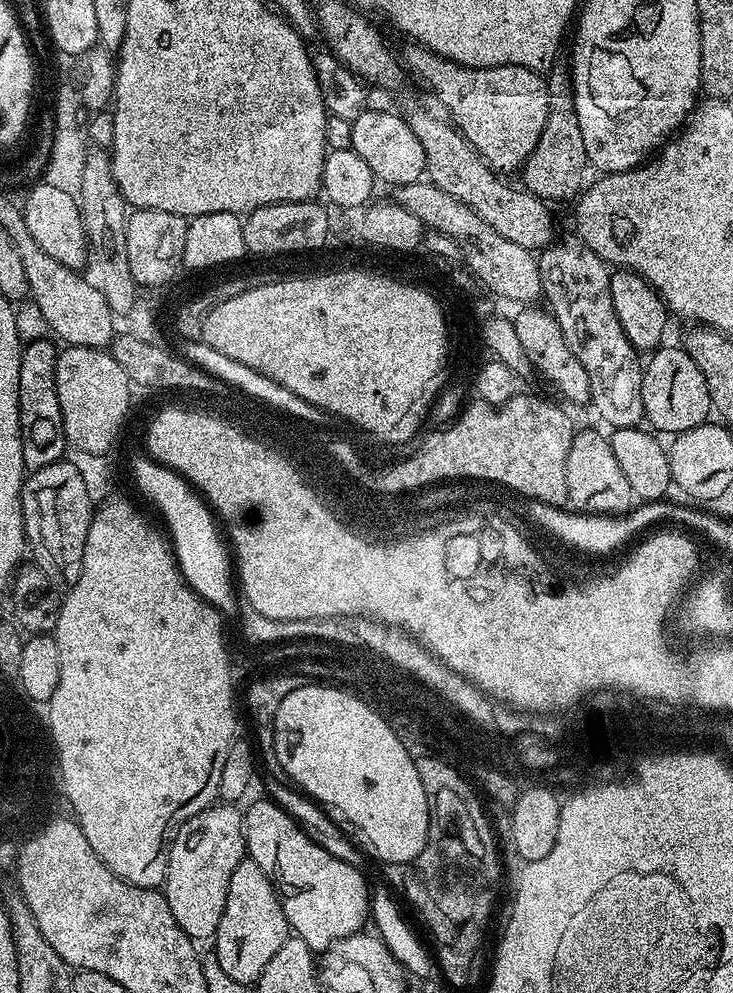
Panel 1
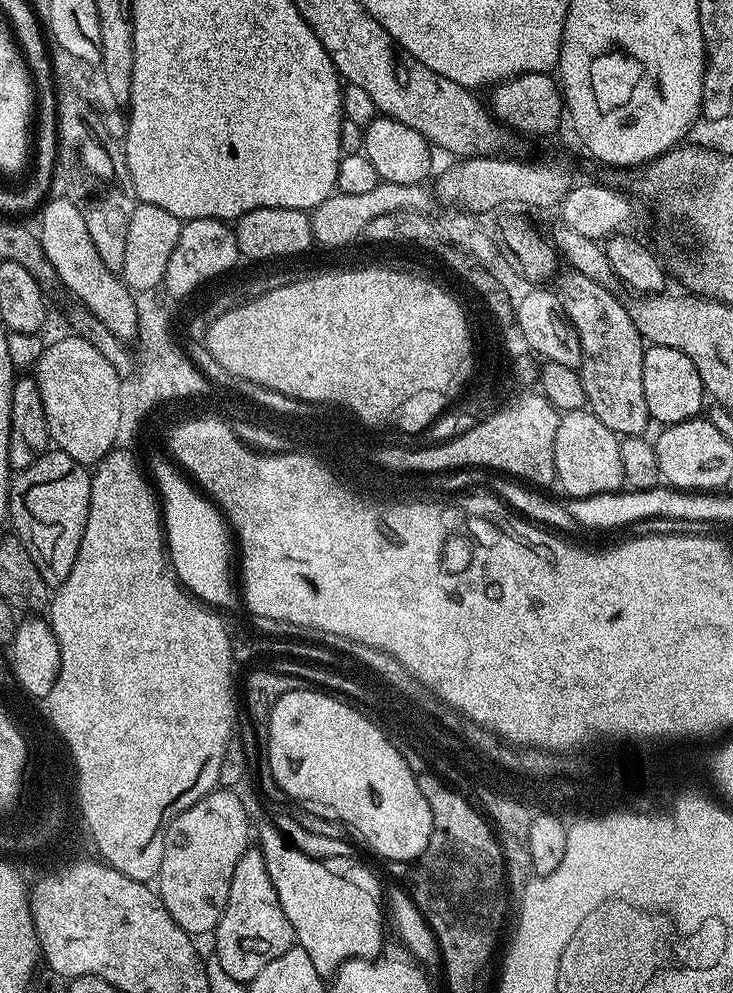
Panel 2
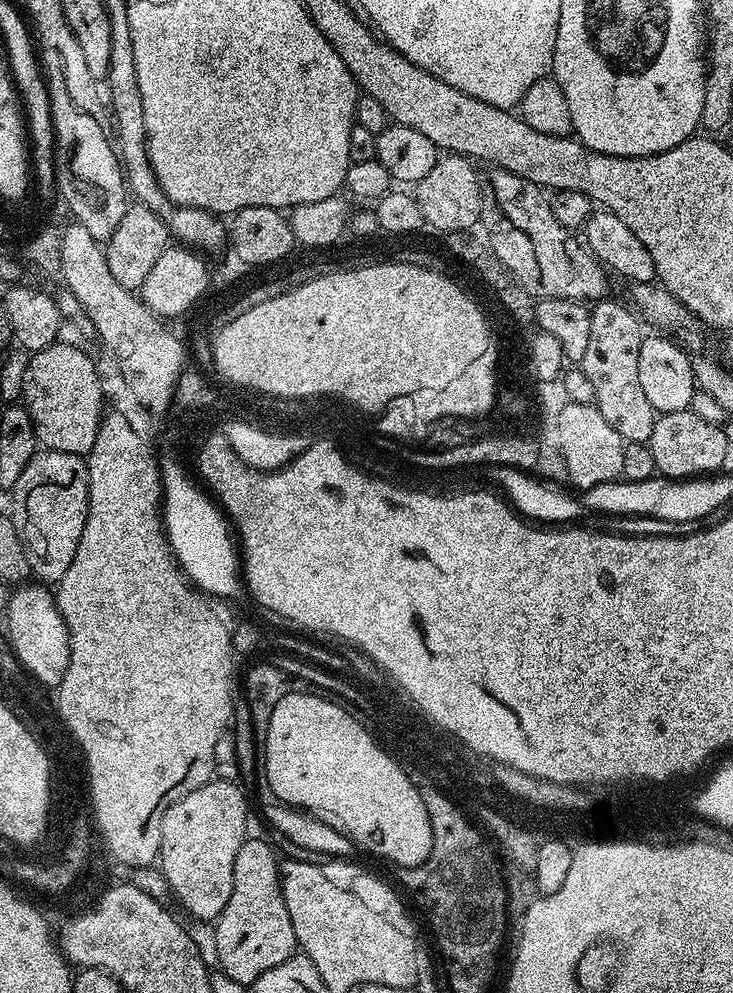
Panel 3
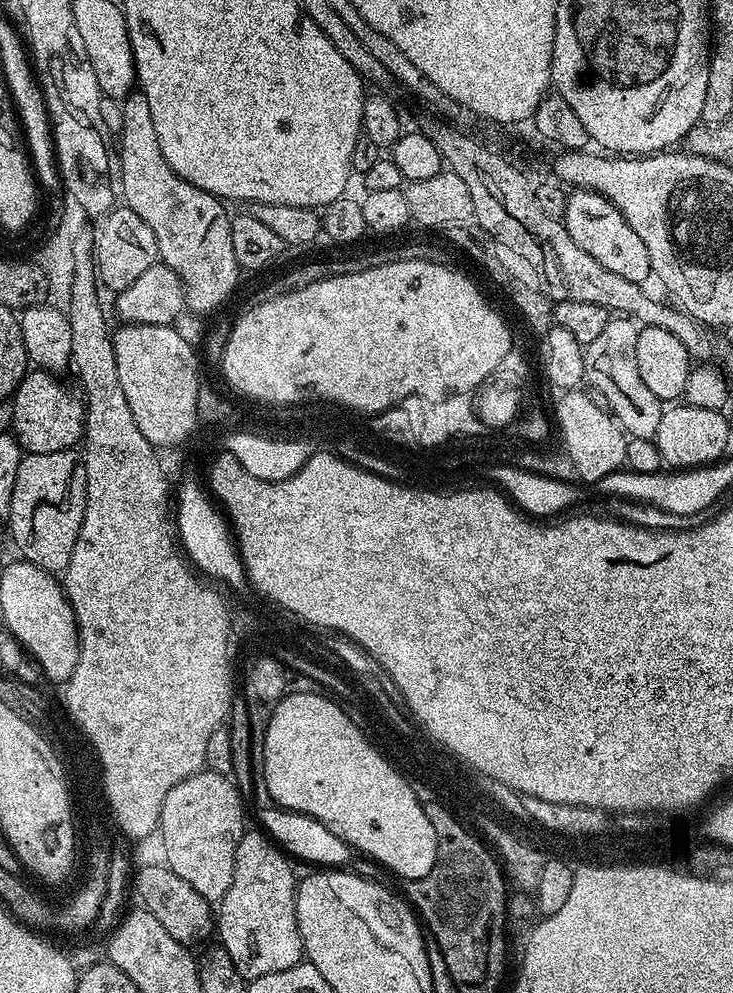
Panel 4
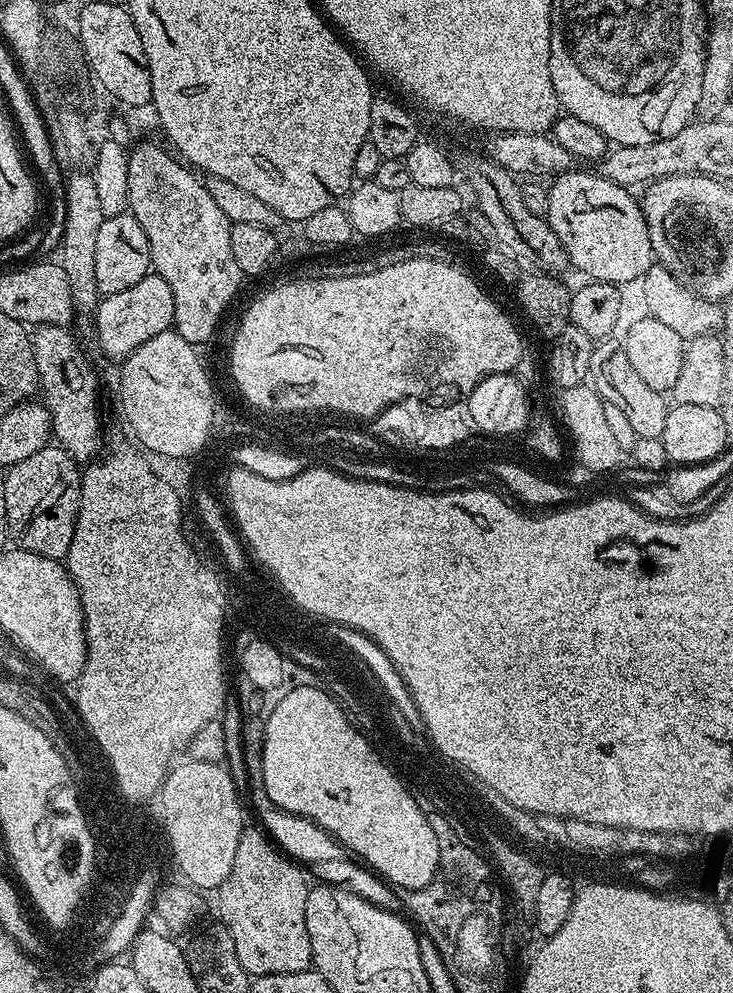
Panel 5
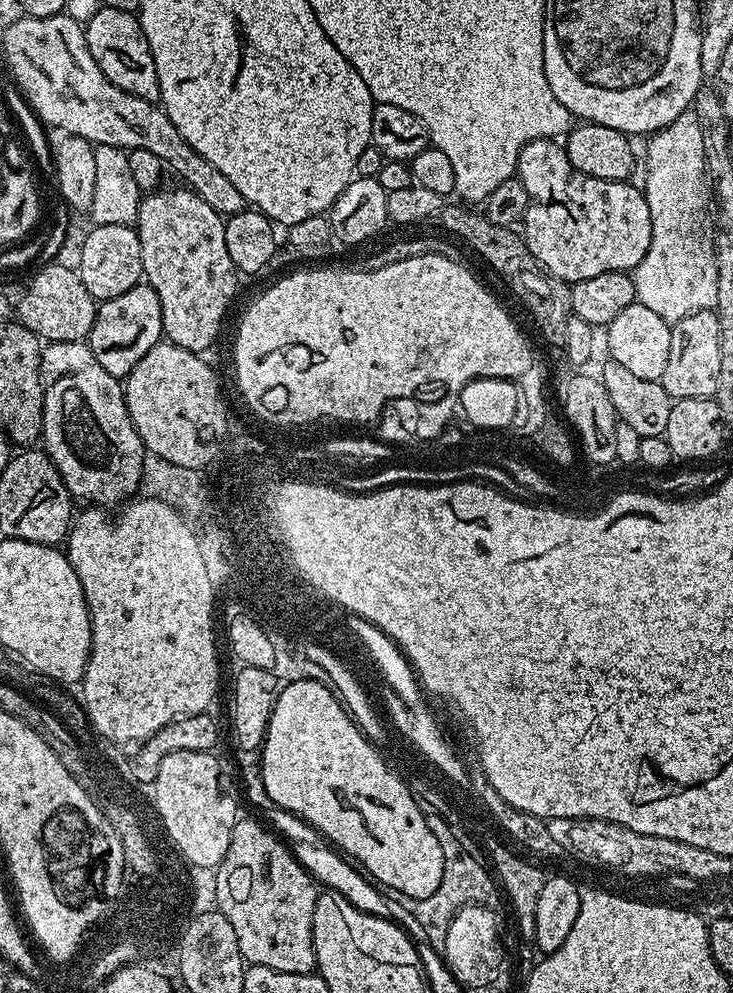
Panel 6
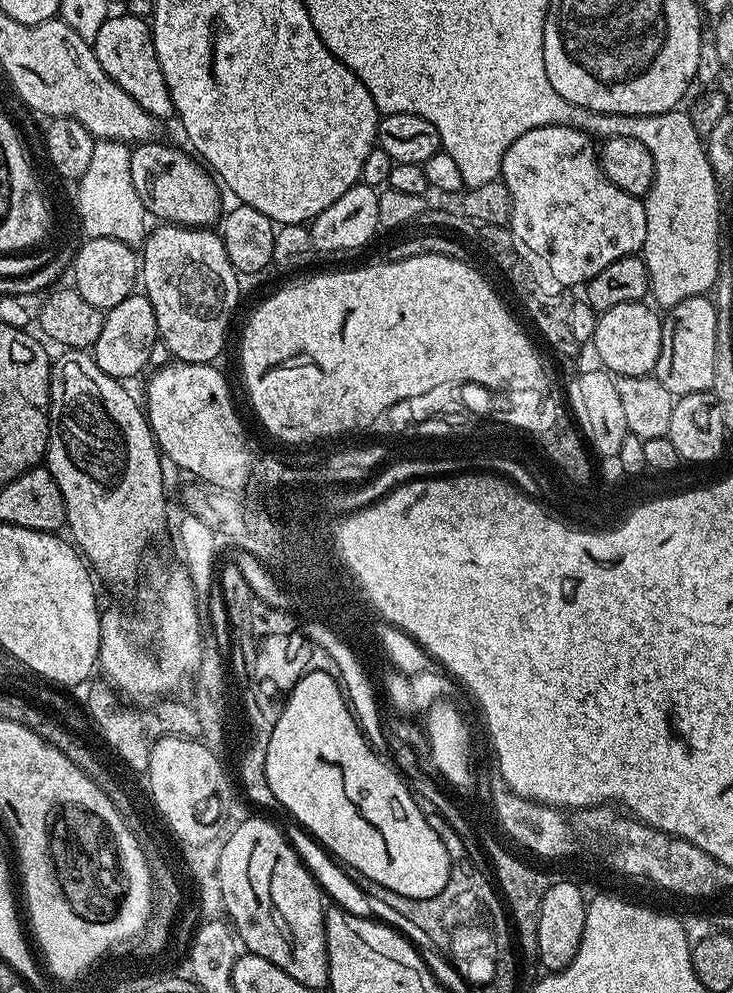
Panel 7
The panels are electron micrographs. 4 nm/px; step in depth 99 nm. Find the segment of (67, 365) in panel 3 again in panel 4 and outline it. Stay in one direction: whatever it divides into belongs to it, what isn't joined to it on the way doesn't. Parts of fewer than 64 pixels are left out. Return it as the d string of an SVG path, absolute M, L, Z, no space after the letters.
M29 370L10 398L10 431L27 454L54 454L75 449L84 438L84 402L60 381L59 375Z

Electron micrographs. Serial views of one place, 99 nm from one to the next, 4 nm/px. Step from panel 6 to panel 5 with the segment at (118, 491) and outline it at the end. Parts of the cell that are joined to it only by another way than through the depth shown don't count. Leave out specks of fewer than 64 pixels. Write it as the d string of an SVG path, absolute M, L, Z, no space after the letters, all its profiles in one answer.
M42 325L31 333L34 362L38 366L42 403L52 419L55 443L65 448L78 462L91 462L101 455L106 444L100 421L100 384L80 344L62 325Z

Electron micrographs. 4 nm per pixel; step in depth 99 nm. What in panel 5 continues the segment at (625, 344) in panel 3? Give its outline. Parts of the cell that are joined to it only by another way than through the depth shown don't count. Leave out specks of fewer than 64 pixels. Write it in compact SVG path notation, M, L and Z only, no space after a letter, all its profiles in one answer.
M605 338L593 347L588 371L591 387L604 399L604 402L614 402L623 411L627 421L634 426L634 434L640 438L660 438L666 427L666 414L670 407L665 393L654 390L637 372L626 354L623 343L616 338Z

